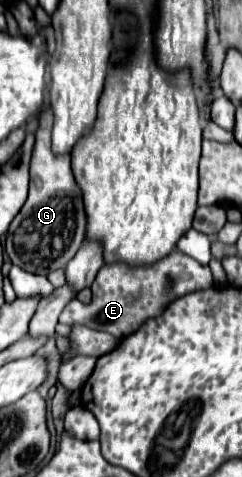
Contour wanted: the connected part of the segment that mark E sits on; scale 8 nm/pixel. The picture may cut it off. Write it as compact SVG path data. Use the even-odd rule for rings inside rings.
M177 250L175 254L171 254L171 258L163 258L159 266L147 266L147 270L137 270L135 274L123 270L123 266L101 266L97 274L97 284L91 286L93 290L91 304L81 304L75 298L61 312L59 322L65 326L71 326L71 322L79 322L93 330L109 332L115 338L125 338L135 330L139 330L143 322L151 318L159 318L173 300L189 292L207 290L211 286L213 286L213 278L209 266L203 266L193 258L179 254Z

